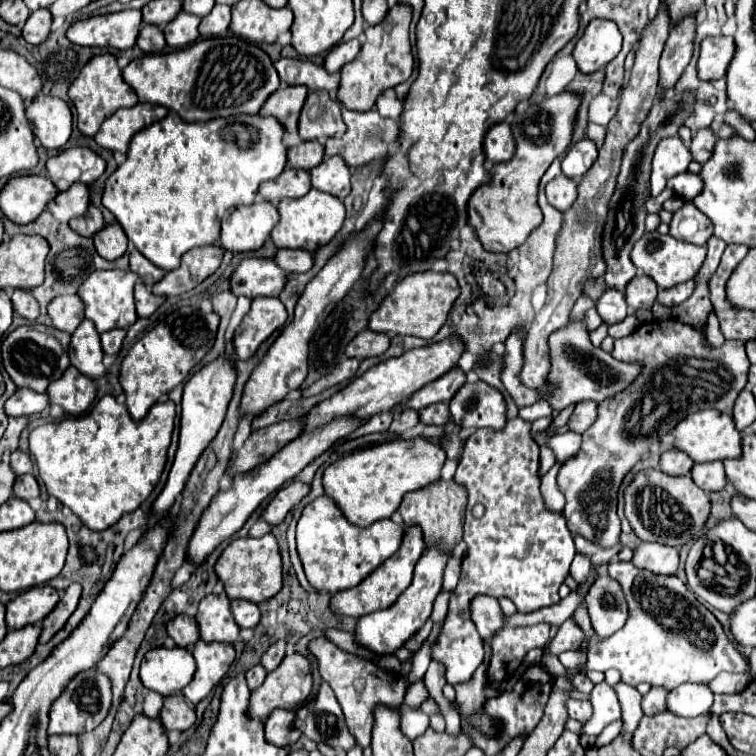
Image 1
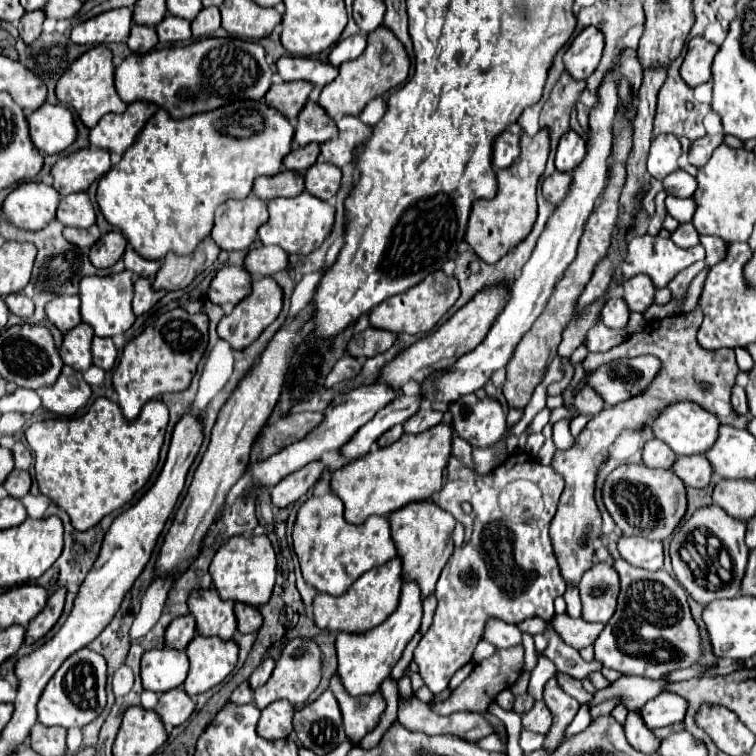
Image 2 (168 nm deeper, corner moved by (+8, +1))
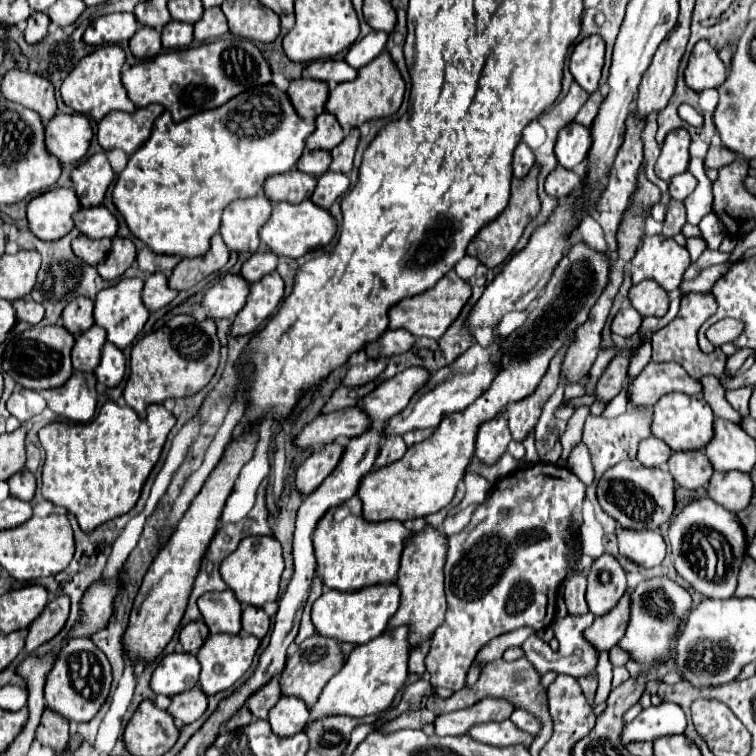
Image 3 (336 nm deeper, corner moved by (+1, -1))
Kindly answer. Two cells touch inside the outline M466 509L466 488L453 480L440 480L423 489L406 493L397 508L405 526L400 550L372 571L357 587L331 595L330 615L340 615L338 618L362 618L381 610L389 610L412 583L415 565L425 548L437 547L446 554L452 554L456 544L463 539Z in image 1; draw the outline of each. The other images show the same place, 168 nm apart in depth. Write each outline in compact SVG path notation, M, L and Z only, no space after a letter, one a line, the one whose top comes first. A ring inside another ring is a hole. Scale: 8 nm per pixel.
M440 480L423 489L406 493L402 503L397 508L402 515L404 526L420 527L425 548L437 547L446 554L452 554L456 544L463 539L463 526L467 509L467 492L464 486L459 486L453 480Z
M405 526L404 538L397 553L386 559L366 579L363 579L357 587L331 595L330 615L332 617L333 615L340 615L338 618L362 618L362 616L381 610L389 610L394 602L397 602L398 598L401 598L402 593L410 586L410 583L412 583L415 565L420 560L424 551L425 544L420 527Z

